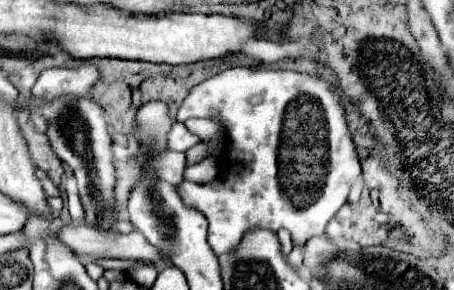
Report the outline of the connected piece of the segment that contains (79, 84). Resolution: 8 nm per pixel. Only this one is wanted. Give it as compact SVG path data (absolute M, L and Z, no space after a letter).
M90 63L80 67L52 67L44 69L32 87L32 95L54 99L58 95L86 95L100 79L100 73Z

